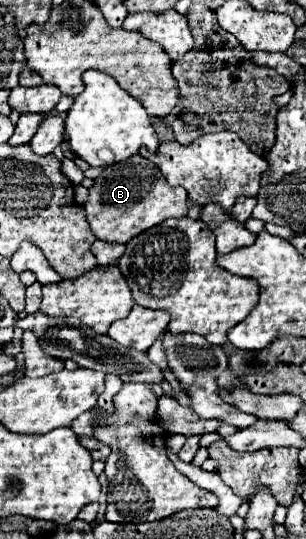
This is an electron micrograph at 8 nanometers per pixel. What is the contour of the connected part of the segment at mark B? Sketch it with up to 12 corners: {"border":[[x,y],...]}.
{"border":[[135,154],[83,204],[93,234],[125,244],[187,216],[185,188]]}

